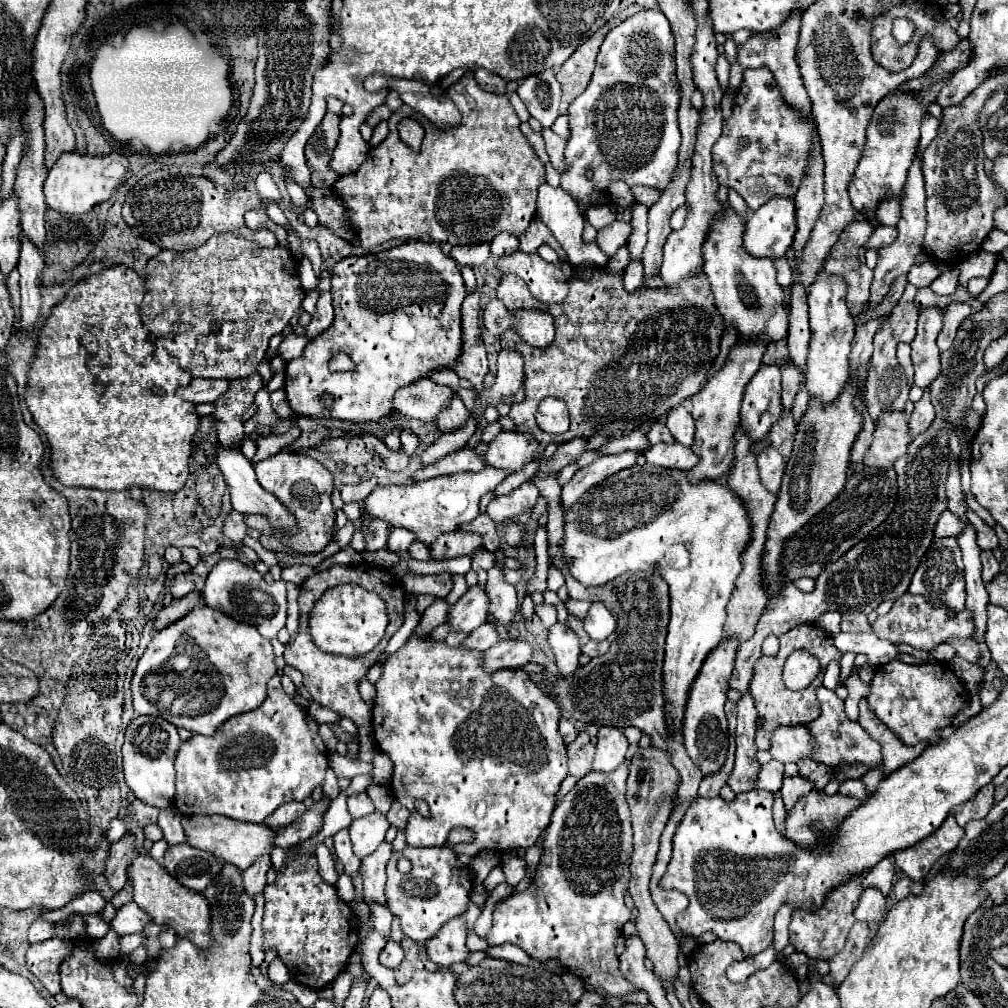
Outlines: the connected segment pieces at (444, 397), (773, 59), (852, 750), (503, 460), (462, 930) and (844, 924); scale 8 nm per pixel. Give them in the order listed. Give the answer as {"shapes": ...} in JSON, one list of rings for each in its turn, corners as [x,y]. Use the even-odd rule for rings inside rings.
{"shapes":[[[[424,378],[396,390],[392,406],[401,414],[410,414],[411,418],[435,422],[436,414],[444,409],[450,396],[452,390],[448,386],[438,386]]],[[[790,18],[790,22],[784,22],[784,26],[770,30],[768,34],[756,34],[746,44],[738,46],[738,64],[742,68],[762,68],[766,66],[780,88],[780,94],[784,98],[784,104],[788,104],[798,118],[812,122],[812,104],[806,94],[800,68],[796,64],[796,42],[798,42],[798,30],[800,30],[800,18]]],[[[820,686],[818,688],[818,700],[822,704],[822,714],[818,720],[808,722],[806,728],[812,734],[814,740],[814,748],[812,748],[812,756],[820,756],[824,758],[822,762],[830,768],[836,768],[842,764],[850,764],[853,762],[864,762],[864,764],[874,764],[880,762],[880,744],[876,740],[870,738],[870,734],[858,724],[852,722],[846,712],[844,712],[844,700],[840,700],[832,690]]],[[[500,432],[488,446],[484,460],[494,468],[506,468],[510,472],[520,472],[528,462],[532,462],[532,454],[538,448],[530,434],[518,432]]],[[[462,916],[448,920],[436,932],[436,936],[426,942],[426,952],[428,952],[428,958],[438,966],[464,962],[470,952],[466,948],[466,920]]],[[[854,878],[854,882],[838,886],[828,896],[828,902],[826,902],[826,906],[820,908],[820,912],[816,912],[816,914],[814,912],[794,912],[792,922],[790,922],[790,944],[794,944],[798,952],[804,952],[816,960],[820,960],[820,958],[830,960],[832,956],[836,956],[844,948],[848,930],[854,924],[852,912],[854,912],[856,902],[862,892],[864,890],[860,886],[860,878]]]]}

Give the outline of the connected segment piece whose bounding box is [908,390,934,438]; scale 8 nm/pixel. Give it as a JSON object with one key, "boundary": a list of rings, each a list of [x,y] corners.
{"boundary":[[[924,390],[924,396],[920,402],[916,402],[916,408],[914,412],[910,414],[910,420],[908,420],[908,428],[910,428],[910,434],[912,438],[922,434],[924,430],[928,430],[928,426],[932,424],[934,420],[934,406],[930,404],[930,394],[928,390]]]}

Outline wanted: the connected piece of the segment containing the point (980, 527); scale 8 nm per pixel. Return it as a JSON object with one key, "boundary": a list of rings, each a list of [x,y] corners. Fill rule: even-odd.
{"boundary":[[[968,510],[968,518],[970,522],[976,526],[976,532],[978,532],[978,546],[982,550],[992,550],[998,546],[998,538],[996,538],[996,532],[992,526],[988,526],[978,514],[974,514],[972,510]]]}

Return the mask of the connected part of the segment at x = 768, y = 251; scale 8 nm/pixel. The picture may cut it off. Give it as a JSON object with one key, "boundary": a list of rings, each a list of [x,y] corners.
{"boundary":[[[774,196],[760,206],[746,222],[744,248],[756,256],[782,258],[792,246],[796,234],[796,204],[794,198]]]}

